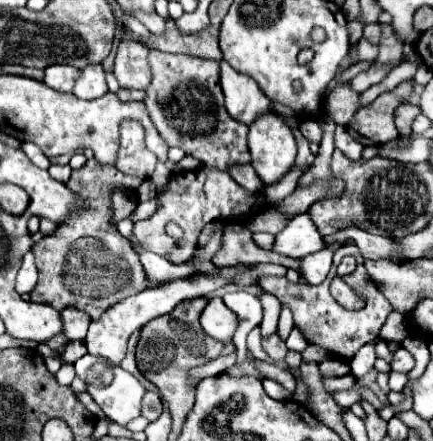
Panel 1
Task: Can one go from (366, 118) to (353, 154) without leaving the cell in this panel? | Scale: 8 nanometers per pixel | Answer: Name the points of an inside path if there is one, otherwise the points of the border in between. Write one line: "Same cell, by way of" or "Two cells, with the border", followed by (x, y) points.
Two cells, with the border (346, 127), (348, 134), (365, 147)

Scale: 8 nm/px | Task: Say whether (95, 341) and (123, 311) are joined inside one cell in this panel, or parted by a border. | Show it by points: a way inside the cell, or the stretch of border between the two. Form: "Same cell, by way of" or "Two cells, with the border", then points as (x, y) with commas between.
Same cell, by way of (115, 331)

